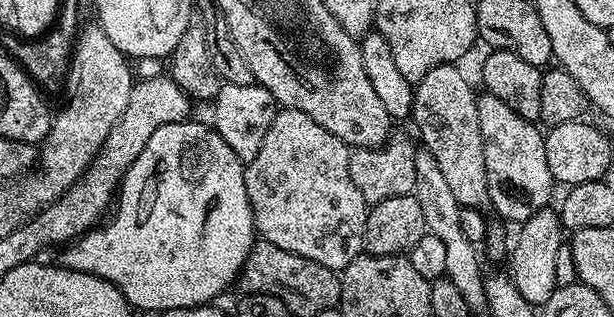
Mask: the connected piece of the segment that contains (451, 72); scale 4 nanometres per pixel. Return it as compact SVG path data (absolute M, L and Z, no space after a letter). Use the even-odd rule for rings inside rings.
M458 64L438 65L415 85L415 102L411 117L423 136L422 144L437 159L453 199L462 208L491 209L489 179L485 167L485 147L481 123L477 123L477 93L471 90Z

